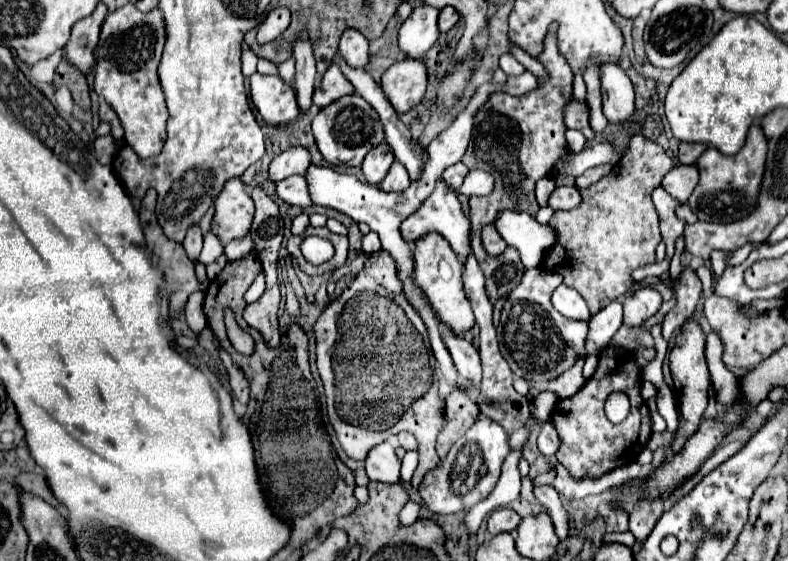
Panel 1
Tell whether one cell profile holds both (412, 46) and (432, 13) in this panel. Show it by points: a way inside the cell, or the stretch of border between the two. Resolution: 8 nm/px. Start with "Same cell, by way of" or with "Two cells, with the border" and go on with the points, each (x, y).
Same cell, by way of (425, 36)

